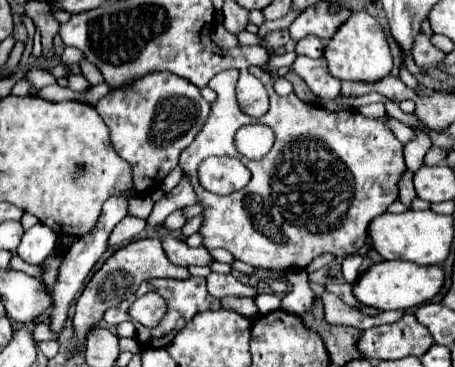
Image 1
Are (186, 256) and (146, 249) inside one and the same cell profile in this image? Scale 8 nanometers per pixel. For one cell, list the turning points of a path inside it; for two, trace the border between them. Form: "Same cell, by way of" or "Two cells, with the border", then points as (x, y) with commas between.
Two cells, with the border (161, 239), (161, 244), (163, 245), (163, 250), (164, 253), (167, 255), (167, 258), (173, 264), (189, 269)

